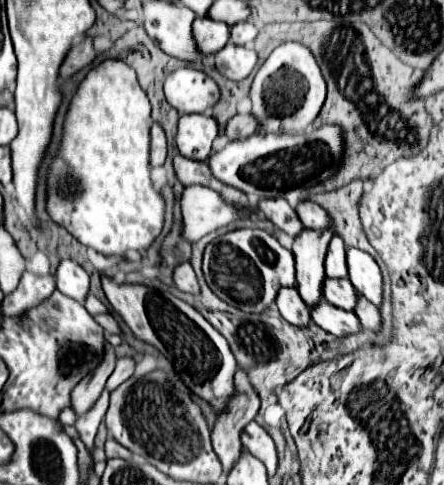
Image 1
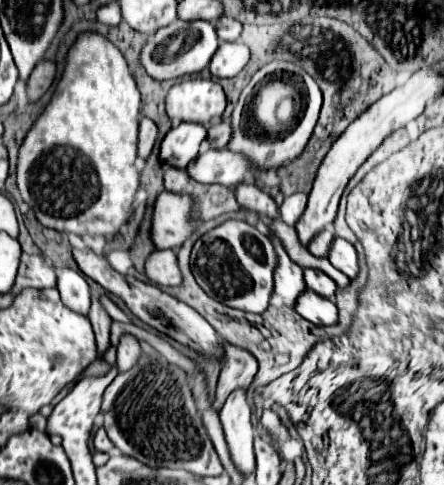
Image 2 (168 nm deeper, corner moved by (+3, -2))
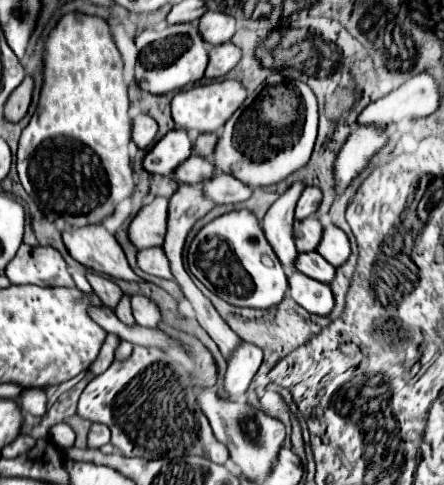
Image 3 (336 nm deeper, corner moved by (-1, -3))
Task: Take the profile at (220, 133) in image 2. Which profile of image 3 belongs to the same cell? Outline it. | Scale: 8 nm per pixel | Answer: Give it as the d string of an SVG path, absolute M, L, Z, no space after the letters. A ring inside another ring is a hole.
M216 132L200 134L200 136L194 140L194 148L196 148L196 152L198 152L198 154L202 154L204 158L212 160L212 154L214 154L216 142L218 142L218 134L216 134Z

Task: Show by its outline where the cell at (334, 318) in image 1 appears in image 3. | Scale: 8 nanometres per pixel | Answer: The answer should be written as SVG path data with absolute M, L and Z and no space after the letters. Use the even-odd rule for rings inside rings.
M296 272L288 278L290 282L290 296L296 304L306 308L310 314L316 316L328 316L334 308L334 296L328 284L318 284L316 280L310 280L308 276L302 276Z

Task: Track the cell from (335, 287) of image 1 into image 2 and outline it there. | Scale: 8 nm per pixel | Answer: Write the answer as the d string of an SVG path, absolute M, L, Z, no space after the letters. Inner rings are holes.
M304 269L304 281L306 281L306 287L332 299L334 293L336 293L336 283L322 271L318 269Z

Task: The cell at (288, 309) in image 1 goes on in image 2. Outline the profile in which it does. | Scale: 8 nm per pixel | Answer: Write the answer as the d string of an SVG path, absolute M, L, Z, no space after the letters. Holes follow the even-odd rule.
M268 233L268 237L272 239L272 245L274 245L276 257L278 257L278 265L276 265L276 269L274 269L274 291L284 297L286 305L294 307L298 295L306 289L304 279L302 279L302 267L298 267L298 265L286 255L284 245L282 245L276 237L272 237L270 233Z

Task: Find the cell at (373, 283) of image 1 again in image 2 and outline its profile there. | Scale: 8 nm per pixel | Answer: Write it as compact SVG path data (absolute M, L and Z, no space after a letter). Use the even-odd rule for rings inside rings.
M334 237L334 243L330 245L330 257L328 261L340 269L344 275L348 275L350 279L358 275L358 257L356 257L356 249L342 237Z

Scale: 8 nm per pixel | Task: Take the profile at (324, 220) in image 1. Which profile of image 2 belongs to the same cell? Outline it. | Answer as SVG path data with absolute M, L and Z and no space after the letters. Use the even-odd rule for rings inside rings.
M294 193L290 197L284 199L284 203L280 205L280 217L284 223L288 225L296 225L298 217L304 213L306 209L306 193Z

